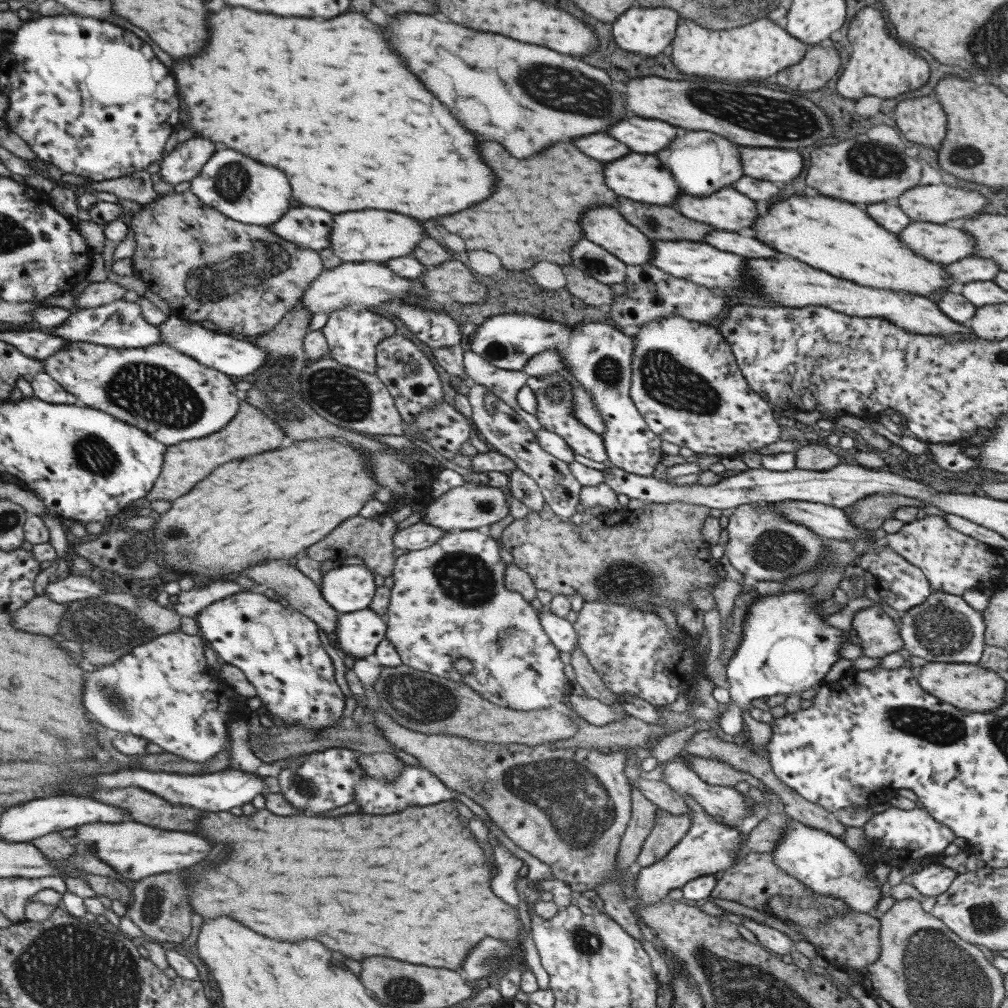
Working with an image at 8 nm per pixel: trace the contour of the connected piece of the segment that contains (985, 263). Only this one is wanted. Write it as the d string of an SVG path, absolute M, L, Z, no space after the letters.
M964 258L958 260L956 264L948 266L948 280L954 284L966 284L966 282L976 282L976 280L994 280L998 274L998 266L992 260L984 258Z

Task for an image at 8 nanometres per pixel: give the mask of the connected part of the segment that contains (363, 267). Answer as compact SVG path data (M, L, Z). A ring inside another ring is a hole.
M346 262L323 271L309 284L302 295L301 303L306 310L313 315L318 312L331 312L346 308L347 306L367 309L369 306L381 306L386 301L398 299L407 301L406 296L412 292L412 296L422 290L423 284L419 280L402 278L394 274L383 263L377 262Z

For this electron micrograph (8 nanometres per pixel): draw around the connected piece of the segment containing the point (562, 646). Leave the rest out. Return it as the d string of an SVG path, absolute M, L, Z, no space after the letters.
M543 606L539 619L544 632L550 637L554 646L560 652L572 654L572 649L578 647L577 632L566 617L554 614L548 606Z

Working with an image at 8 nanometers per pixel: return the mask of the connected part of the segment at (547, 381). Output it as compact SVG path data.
M554 373L541 377L528 377L526 385L528 385L536 395L537 412L535 415L538 422L541 424L542 429L549 430L562 437L575 454L581 454L593 461L608 462L609 458L606 452L606 447L604 446L603 436L590 430L585 424L582 424L580 420L578 420L578 417L573 413L574 394L566 394L562 400L559 400L559 402L551 400L551 398L547 396L546 391L550 387L556 385L571 390L570 383L568 383L561 374Z

